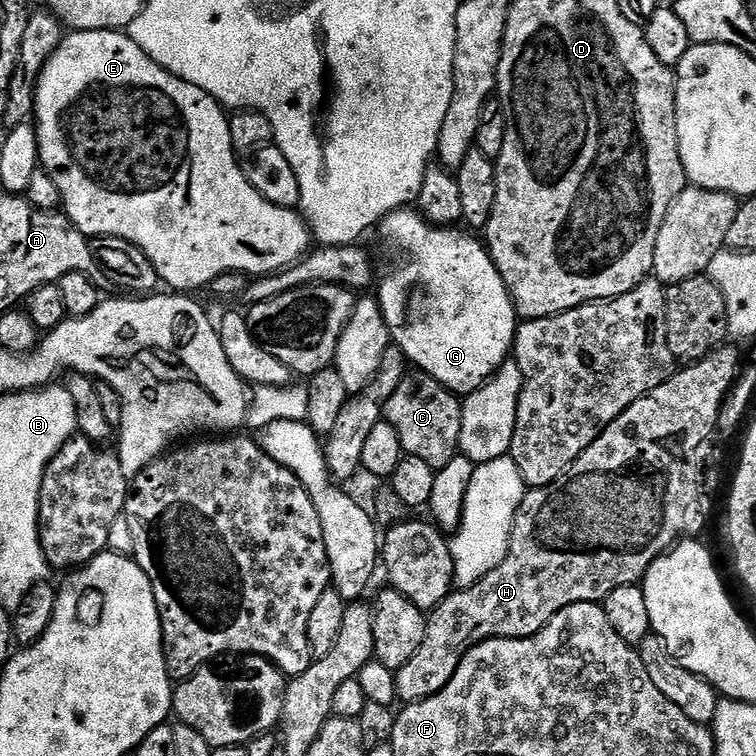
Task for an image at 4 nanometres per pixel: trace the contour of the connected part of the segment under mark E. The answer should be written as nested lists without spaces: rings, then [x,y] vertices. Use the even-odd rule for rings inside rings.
[[[124,30],[69,31],[58,48],[48,56],[36,87],[34,123],[38,134],[40,162],[48,173],[56,178],[58,190],[62,190],[63,215],[67,216],[73,226],[86,237],[126,238],[126,242],[138,246],[142,254],[150,258],[157,277],[172,287],[169,289],[180,294],[195,293],[195,288],[207,289],[214,278],[227,272],[242,272],[249,278],[266,276],[269,272],[280,272],[283,268],[303,260],[314,240],[312,233],[308,231],[308,223],[299,211],[279,208],[266,202],[266,198],[262,198],[262,194],[258,194],[258,190],[250,186],[230,138],[229,119],[229,113],[213,96],[206,94],[206,90],[190,86],[190,82],[166,71],[161,64],[154,62],[154,58],[147,56],[142,46],[138,46],[138,42],[134,42],[131,35]]]

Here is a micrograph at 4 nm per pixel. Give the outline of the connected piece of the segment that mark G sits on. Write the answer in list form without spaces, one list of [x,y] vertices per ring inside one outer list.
[[[405,206],[399,208],[397,212],[392,212],[385,216],[378,225],[378,232],[384,235],[384,240],[394,247],[400,248],[400,252],[404,256],[408,256],[405,264],[400,264],[384,281],[380,284],[380,293],[378,299],[380,301],[380,309],[386,318],[386,326],[388,327],[388,335],[394,341],[395,347],[402,350],[405,361],[409,365],[415,366],[419,371],[425,372],[428,376],[434,377],[442,386],[446,386],[450,391],[457,394],[467,394],[480,388],[481,385],[495,374],[496,370],[509,359],[510,353],[513,351],[516,343],[516,330],[518,327],[518,317],[516,315],[516,305],[512,302],[512,296],[508,293],[506,282],[502,282],[502,274],[497,270],[492,256],[488,253],[487,247],[479,239],[475,240],[467,231],[458,231],[455,227],[435,227],[427,223],[419,211],[413,210],[411,207]]]

